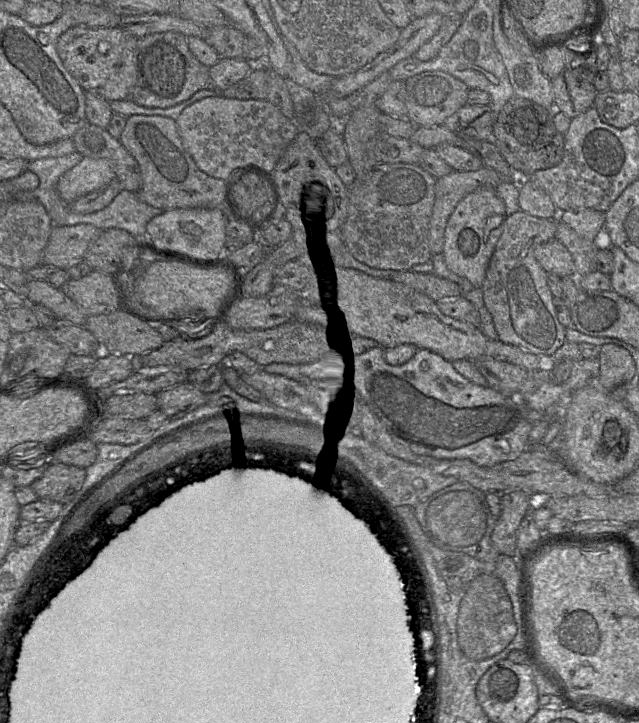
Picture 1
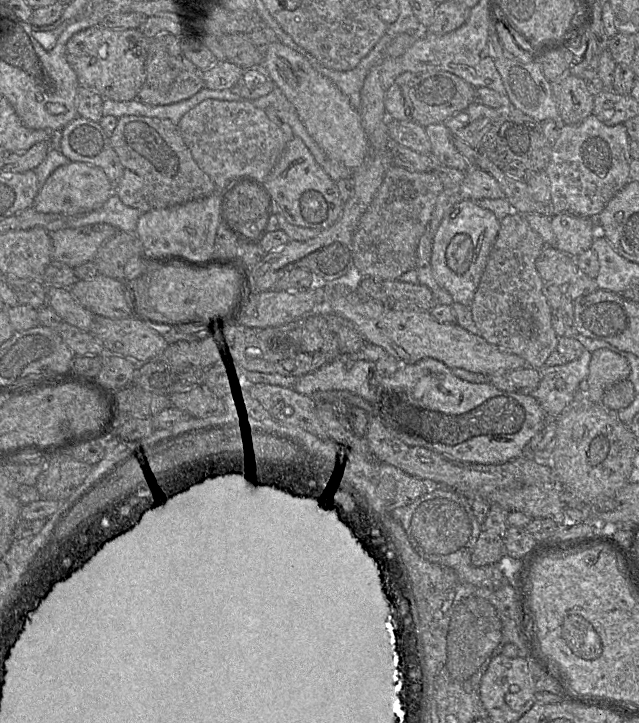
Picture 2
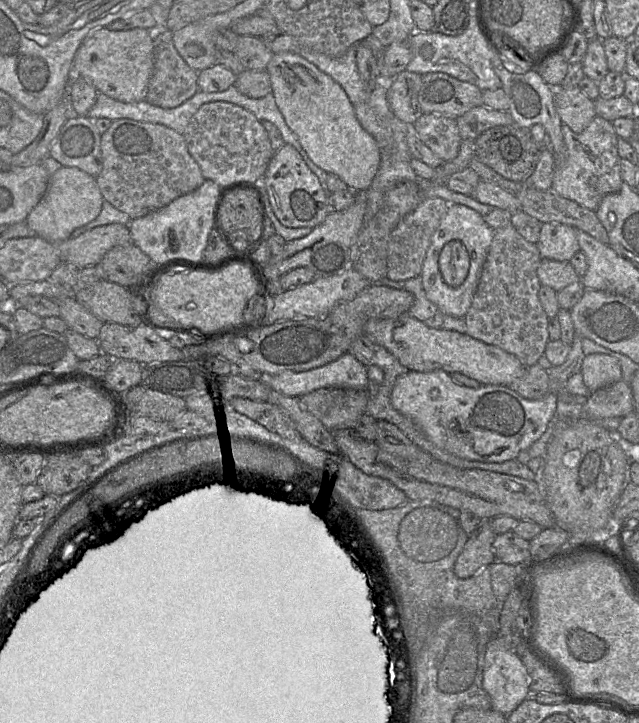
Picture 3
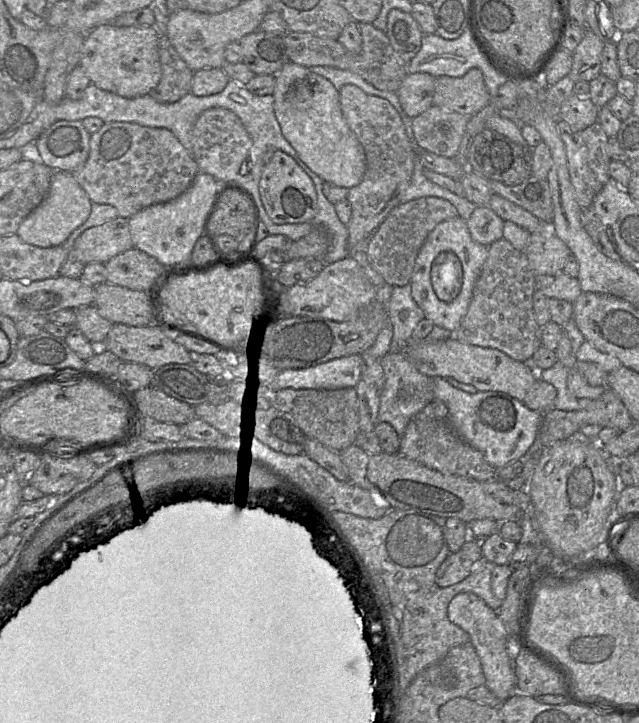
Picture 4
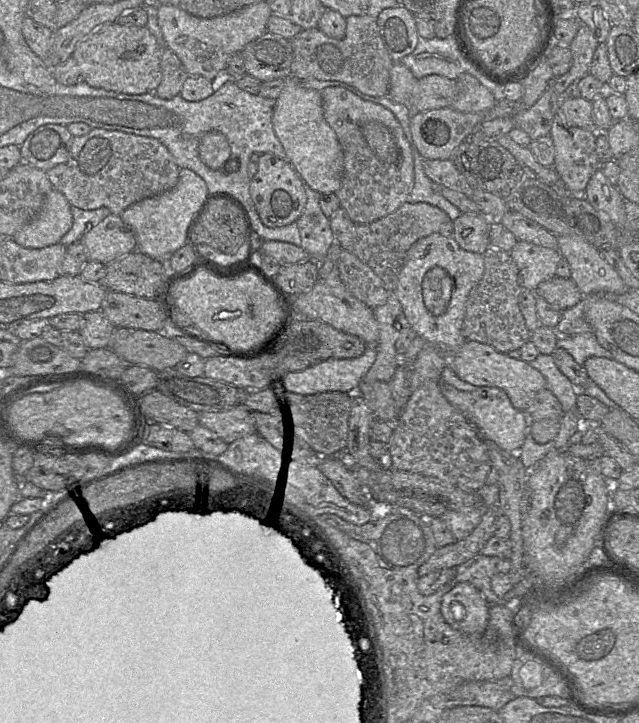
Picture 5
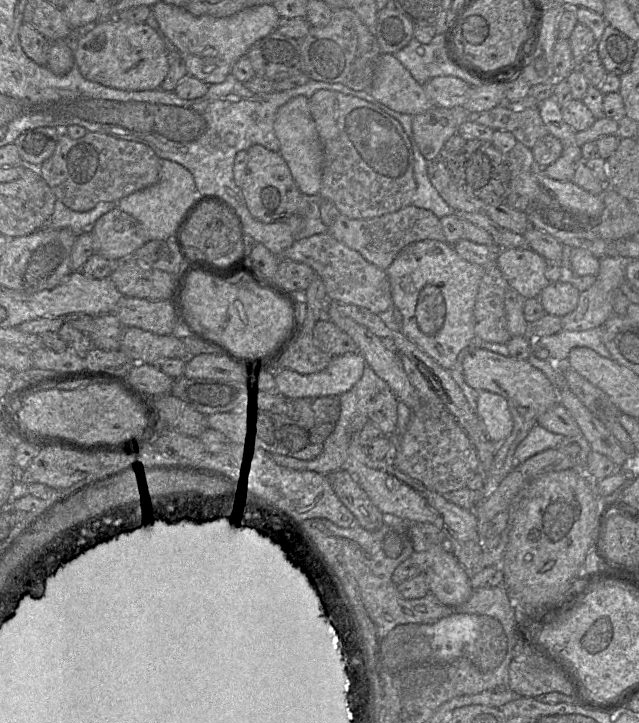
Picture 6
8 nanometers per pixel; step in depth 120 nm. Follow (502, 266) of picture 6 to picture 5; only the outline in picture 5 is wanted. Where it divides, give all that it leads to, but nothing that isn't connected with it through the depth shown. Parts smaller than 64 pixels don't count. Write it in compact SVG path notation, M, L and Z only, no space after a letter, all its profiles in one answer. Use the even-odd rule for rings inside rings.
M518 241L510 251L510 255L519 271L519 284L523 290L529 291L535 291L540 284L555 277L557 266L563 259L558 249L550 249L524 241Z

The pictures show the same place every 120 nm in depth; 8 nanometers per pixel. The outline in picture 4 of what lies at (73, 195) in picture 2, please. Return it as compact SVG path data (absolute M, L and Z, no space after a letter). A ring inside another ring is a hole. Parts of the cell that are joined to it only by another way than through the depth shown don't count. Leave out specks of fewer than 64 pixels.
M54 171L50 188L43 202L20 224L16 234L22 241L32 246L49 248L62 245L72 232L89 217L92 202L78 184L73 173Z

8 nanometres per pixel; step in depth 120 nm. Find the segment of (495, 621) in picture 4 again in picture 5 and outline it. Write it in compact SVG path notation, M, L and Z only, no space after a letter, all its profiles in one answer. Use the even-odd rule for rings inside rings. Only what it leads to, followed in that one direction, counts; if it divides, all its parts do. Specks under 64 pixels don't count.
M459 582L443 596L441 613L452 627L481 636L488 624L489 607L479 589L469 582Z

